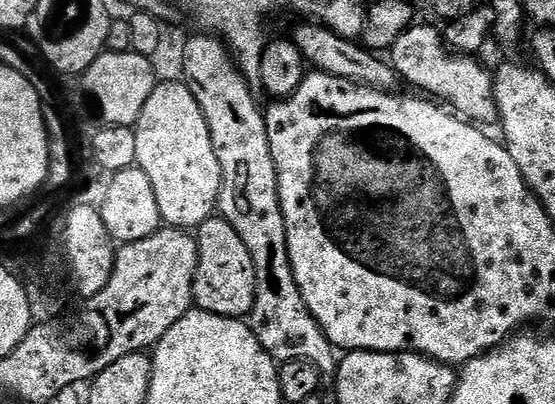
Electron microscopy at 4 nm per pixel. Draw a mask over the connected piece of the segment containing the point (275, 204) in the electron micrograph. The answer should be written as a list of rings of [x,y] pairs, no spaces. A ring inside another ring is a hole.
[[[219,36],[192,37],[184,45],[184,74],[182,80],[198,99],[198,107],[202,107],[202,115],[208,124],[208,130],[214,143],[214,151],[218,155],[218,163],[222,167],[222,187],[220,188],[219,216],[242,235],[242,243],[246,243],[246,251],[250,251],[250,259],[254,259],[256,268],[256,302],[250,314],[250,324],[254,335],[262,343],[273,361],[309,361],[318,367],[321,374],[332,375],[338,364],[337,350],[326,339],[322,327],[310,315],[306,303],[302,299],[302,291],[296,282],[296,276],[290,263],[288,244],[286,243],[286,223],[280,206],[278,191],[278,175],[274,167],[274,155],[270,151],[270,135],[264,122],[265,110],[260,109],[256,97],[252,94],[253,86],[247,77],[234,64],[233,54],[227,44]]]

